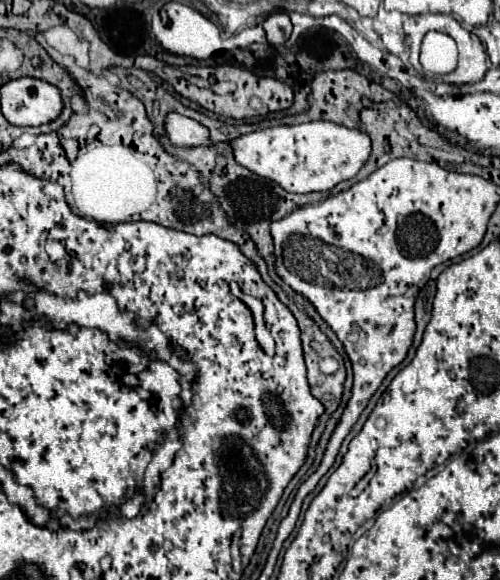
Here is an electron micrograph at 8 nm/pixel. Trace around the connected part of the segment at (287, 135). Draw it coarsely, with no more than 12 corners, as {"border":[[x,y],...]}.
{"border":[[331,121],[233,141],[239,165],[289,193],[331,191],[371,153]]}

